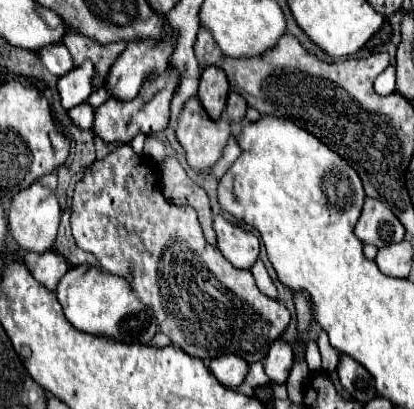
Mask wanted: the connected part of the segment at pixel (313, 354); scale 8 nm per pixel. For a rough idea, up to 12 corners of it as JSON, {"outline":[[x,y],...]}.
{"outline":[[315,340],[307,346],[309,374],[321,370],[321,356]]}

